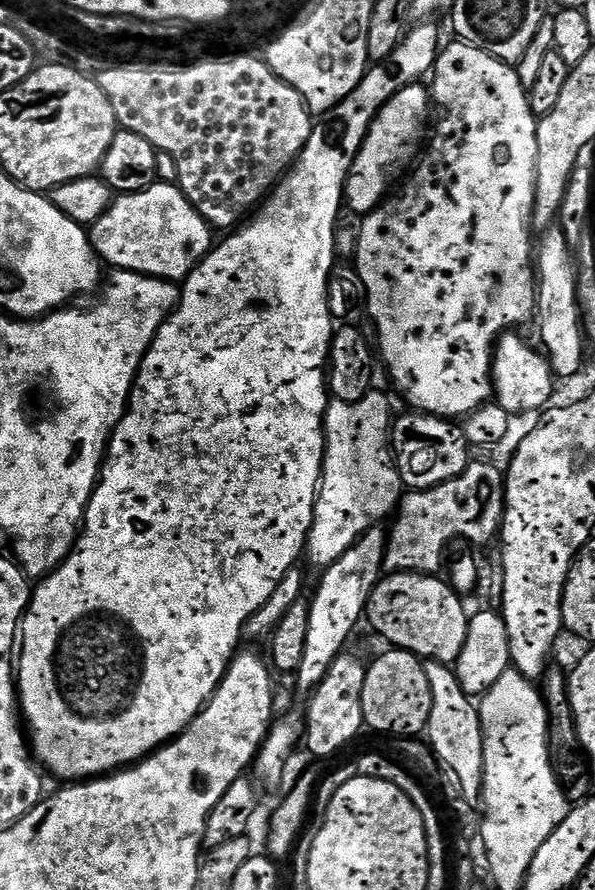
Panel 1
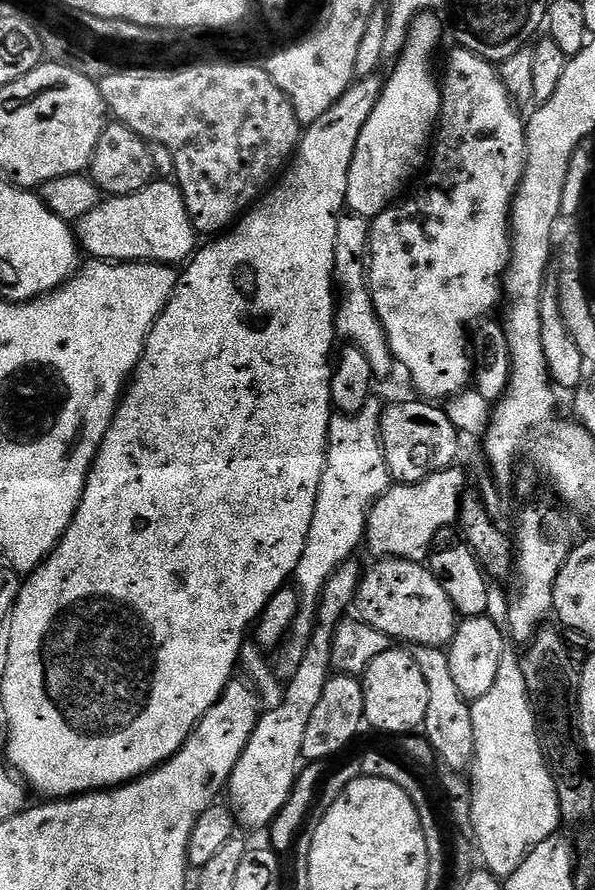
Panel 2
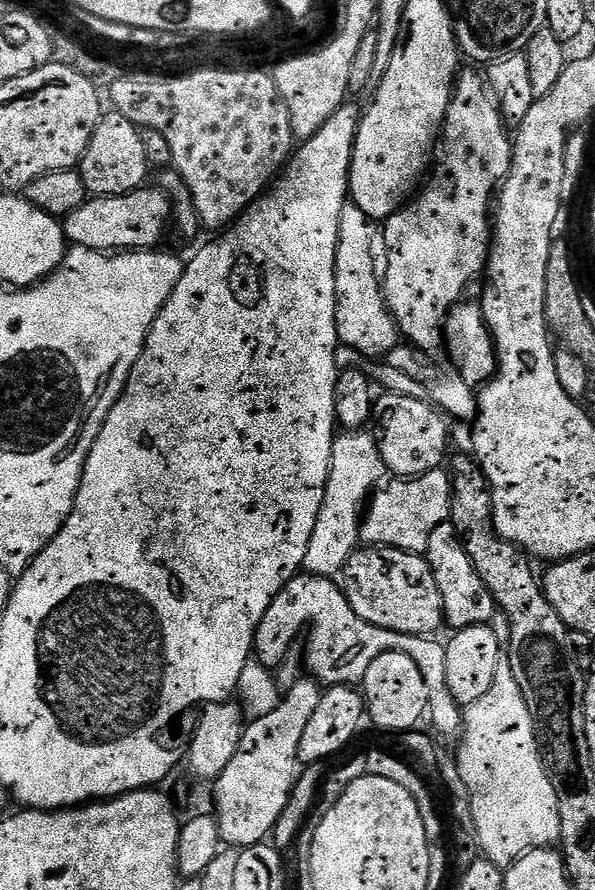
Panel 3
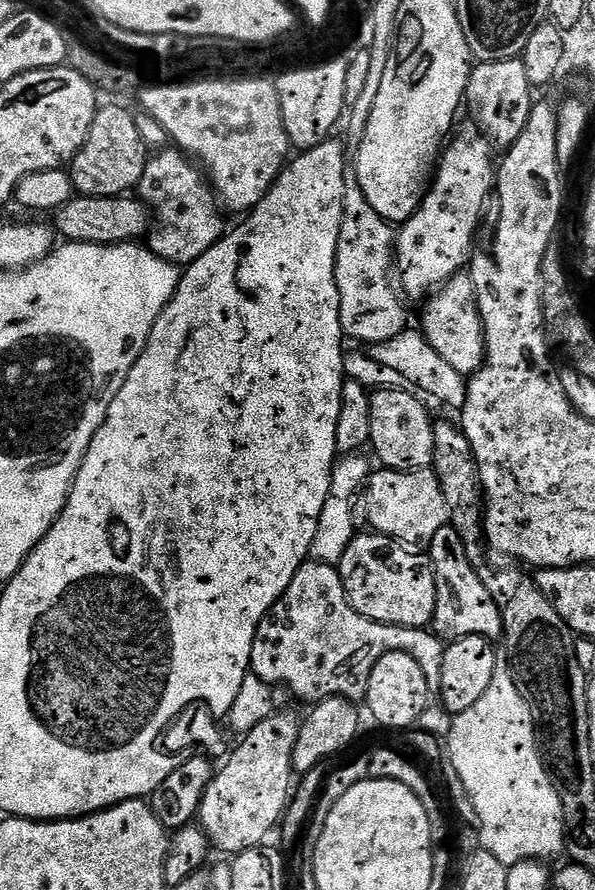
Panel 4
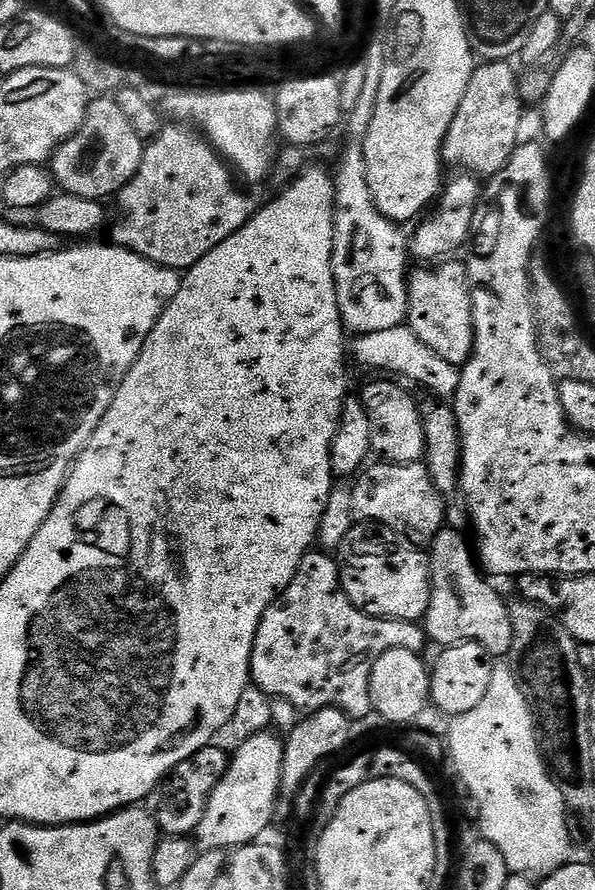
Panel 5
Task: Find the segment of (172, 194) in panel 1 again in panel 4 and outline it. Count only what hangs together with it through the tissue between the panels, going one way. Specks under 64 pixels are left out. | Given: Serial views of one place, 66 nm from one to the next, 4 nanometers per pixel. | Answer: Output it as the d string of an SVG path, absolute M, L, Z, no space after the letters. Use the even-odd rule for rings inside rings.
M73 195L66 206L54 214L54 228L64 235L65 241L73 244L126 244L136 242L147 233L150 227L150 209L143 200L123 196L82 196Z

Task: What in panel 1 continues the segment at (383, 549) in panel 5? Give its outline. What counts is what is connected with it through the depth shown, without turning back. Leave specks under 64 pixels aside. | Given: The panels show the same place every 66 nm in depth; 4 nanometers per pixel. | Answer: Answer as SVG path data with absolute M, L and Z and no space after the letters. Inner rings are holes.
M394 572L381 578L368 595L366 624L393 649L413 652L425 662L437 660L452 666L466 644L470 615L460 600L463 600L461 593L454 591L447 579L439 575Z

